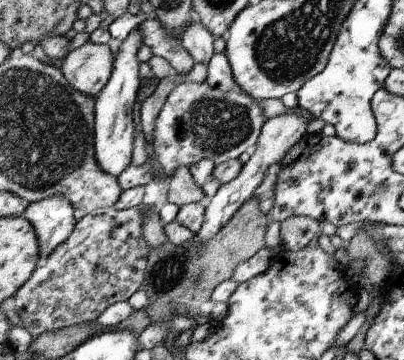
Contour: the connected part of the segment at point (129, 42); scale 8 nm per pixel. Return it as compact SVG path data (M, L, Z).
M138 27L129 33L119 47L120 53L115 59L112 77L105 85L97 99L97 127L94 128L94 157L101 170L118 177L129 165L134 149L134 103L136 103L140 79L138 79L138 68L140 63L136 58L138 48L143 45L142 37L138 34Z

